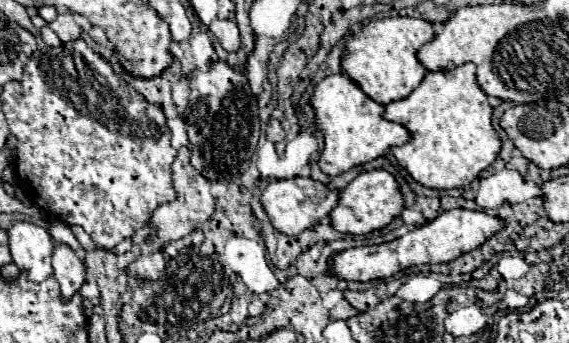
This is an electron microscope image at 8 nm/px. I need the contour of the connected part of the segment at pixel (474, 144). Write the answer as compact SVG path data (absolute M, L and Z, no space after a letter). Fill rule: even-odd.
M465 63L453 71L429 71L409 97L393 101L385 109L385 119L405 125L413 137L409 143L391 151L399 165L425 187L467 187L501 151L501 139L491 125L491 115L493 107L481 87L477 87L473 63Z

